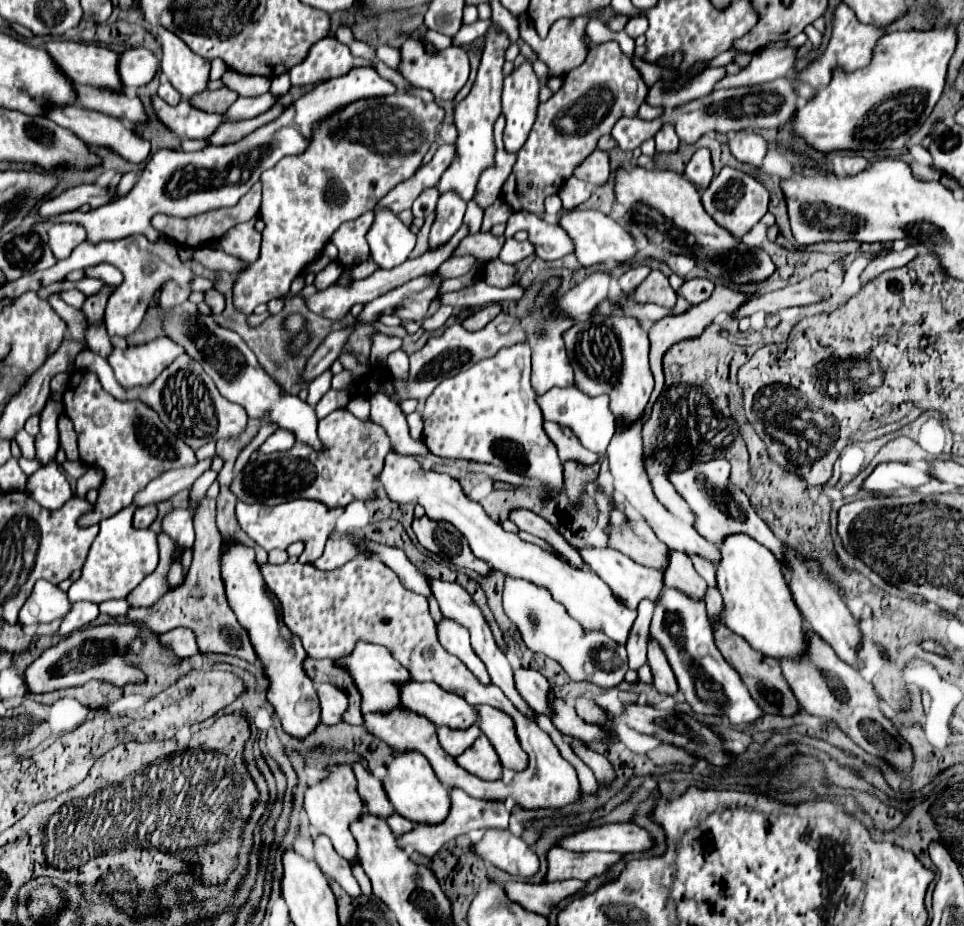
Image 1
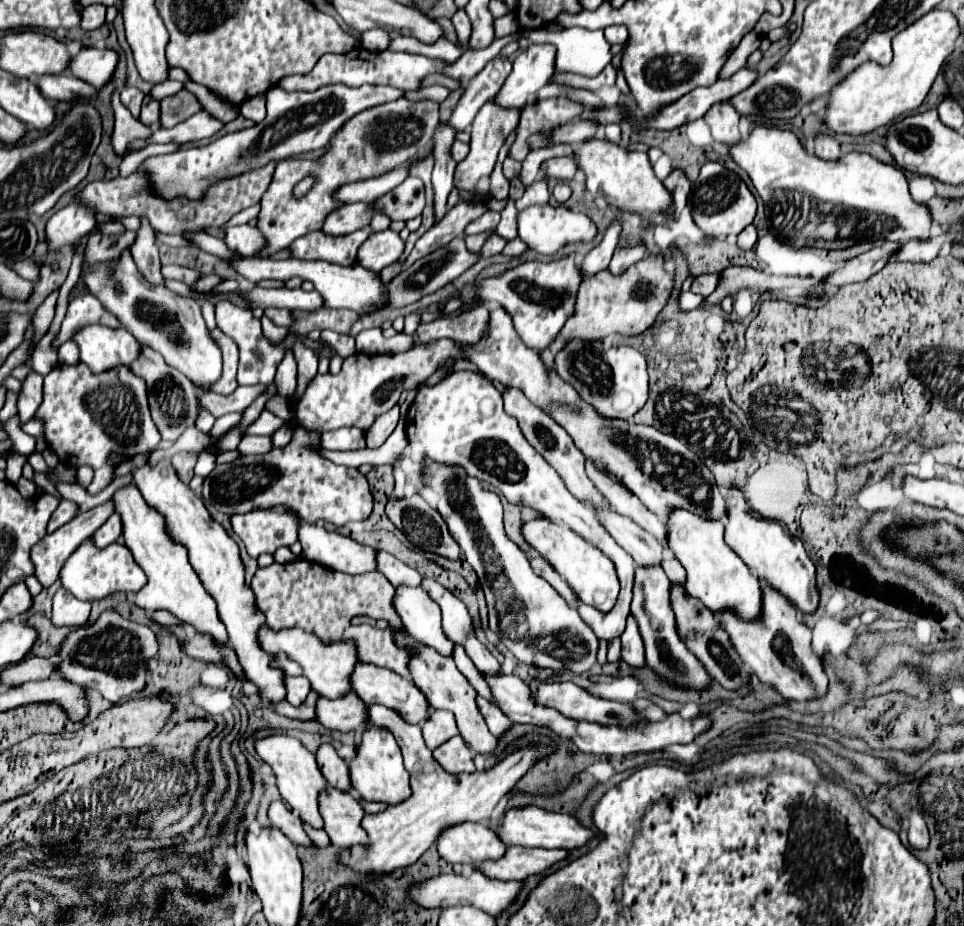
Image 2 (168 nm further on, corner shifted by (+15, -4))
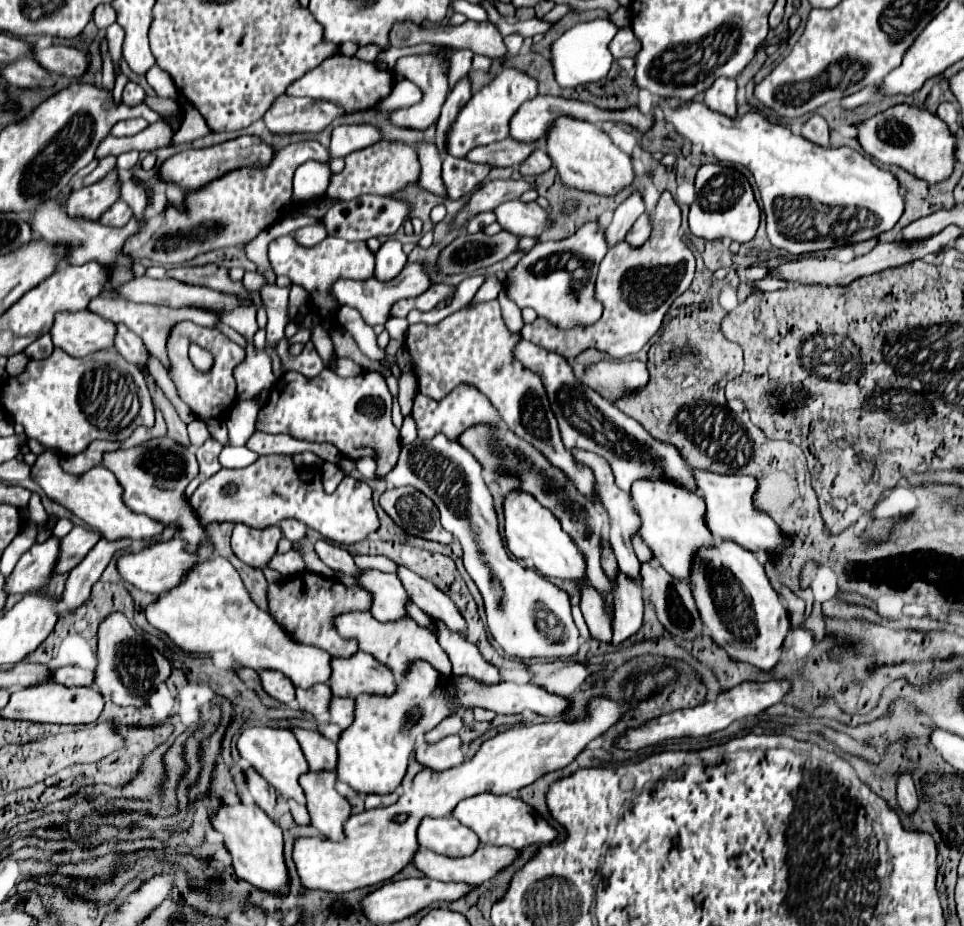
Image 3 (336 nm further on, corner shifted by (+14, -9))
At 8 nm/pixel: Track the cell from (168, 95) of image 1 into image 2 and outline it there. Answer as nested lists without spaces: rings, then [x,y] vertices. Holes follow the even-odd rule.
[[[145,94],[139,122],[143,122],[145,126],[153,126],[159,122],[159,100],[155,100],[151,94]]]

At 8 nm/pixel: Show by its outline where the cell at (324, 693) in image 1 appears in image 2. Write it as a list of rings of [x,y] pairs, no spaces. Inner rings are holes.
[[[287,676],[285,686],[287,686],[287,700],[293,706],[301,706],[305,702],[307,694],[311,692],[307,678],[291,678],[291,676]]]

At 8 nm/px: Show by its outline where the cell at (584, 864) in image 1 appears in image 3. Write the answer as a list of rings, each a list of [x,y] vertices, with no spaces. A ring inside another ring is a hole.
[[[480,845],[478,851],[474,851],[474,855],[466,855],[466,857],[446,857],[446,855],[438,855],[432,851],[416,851],[412,865],[422,871],[426,877],[436,879],[436,881],[444,881],[444,883],[470,883],[470,885],[478,885],[484,883],[488,879],[492,879],[500,869],[504,869],[506,865],[510,865],[516,859],[518,851],[510,849],[510,847],[490,847],[490,845]]]

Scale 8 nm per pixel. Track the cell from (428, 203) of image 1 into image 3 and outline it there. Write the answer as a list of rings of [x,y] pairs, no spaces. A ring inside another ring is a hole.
[[[360,195],[358,199],[350,199],[346,203],[336,203],[334,207],[330,207],[322,223],[328,235],[334,235],[346,241],[366,241],[370,237],[394,235],[396,229],[408,219],[408,213],[410,213],[410,207],[400,199],[380,197],[380,195]]]

